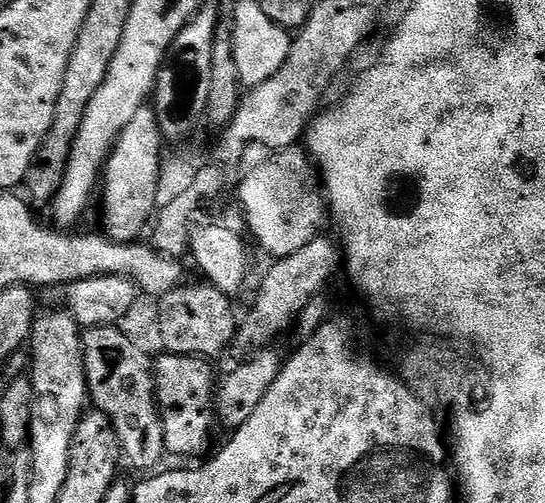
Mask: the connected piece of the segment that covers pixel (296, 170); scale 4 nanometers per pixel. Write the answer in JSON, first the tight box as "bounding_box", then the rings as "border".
{"bounding_box":[238,149,326,260],"border":[[[303,149],[277,150],[265,158],[268,159],[257,170],[245,173],[238,199],[253,240],[269,254],[269,259],[275,260],[306,248],[310,240],[318,237],[324,218],[326,222],[326,206],[314,163]]]}

